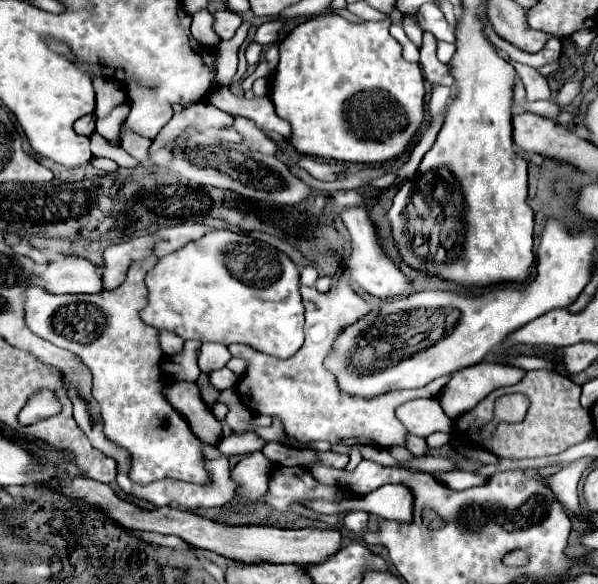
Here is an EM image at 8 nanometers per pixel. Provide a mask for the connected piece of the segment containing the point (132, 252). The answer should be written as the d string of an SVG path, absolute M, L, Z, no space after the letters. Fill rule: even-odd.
M153 235L111 245L103 255L105 257L105 271L103 271L105 289L117 289L125 281L129 265L137 259L149 257L151 253L153 253Z

